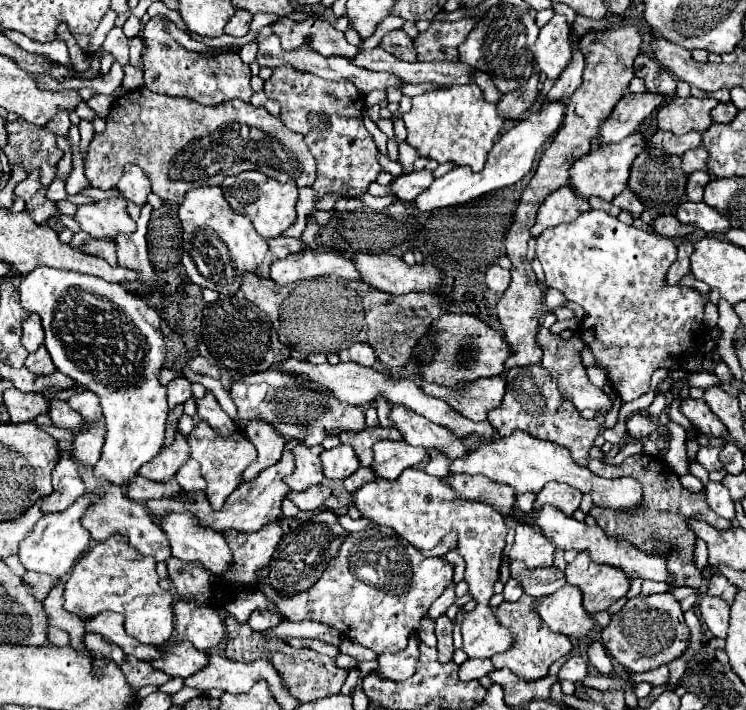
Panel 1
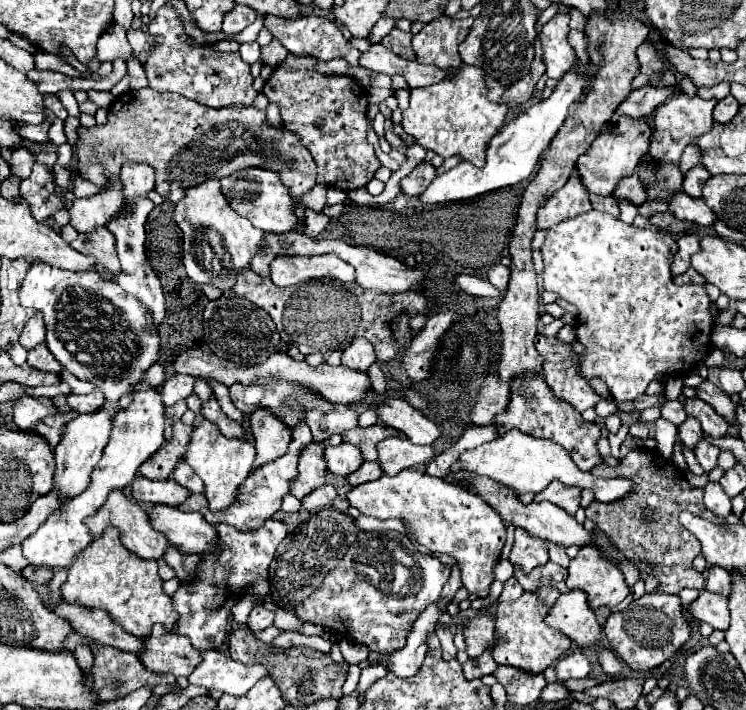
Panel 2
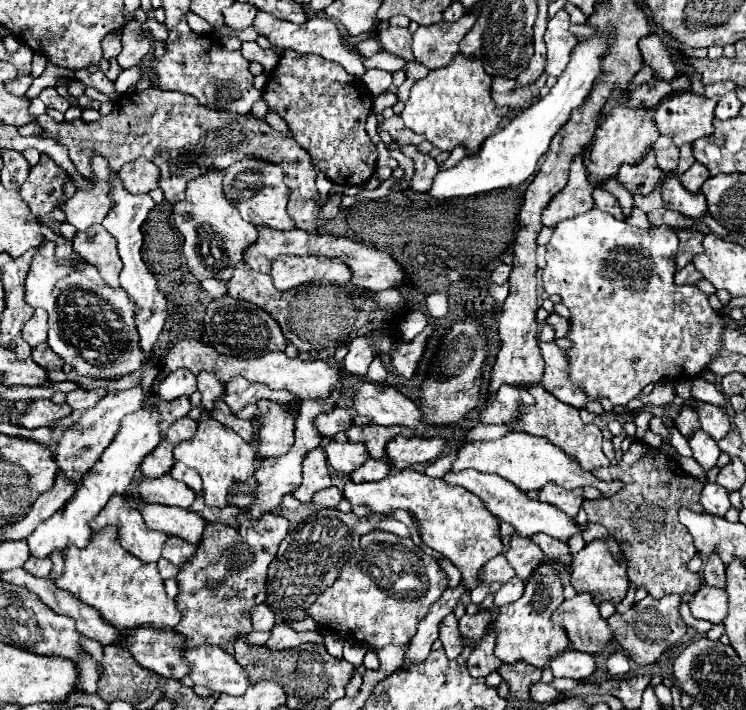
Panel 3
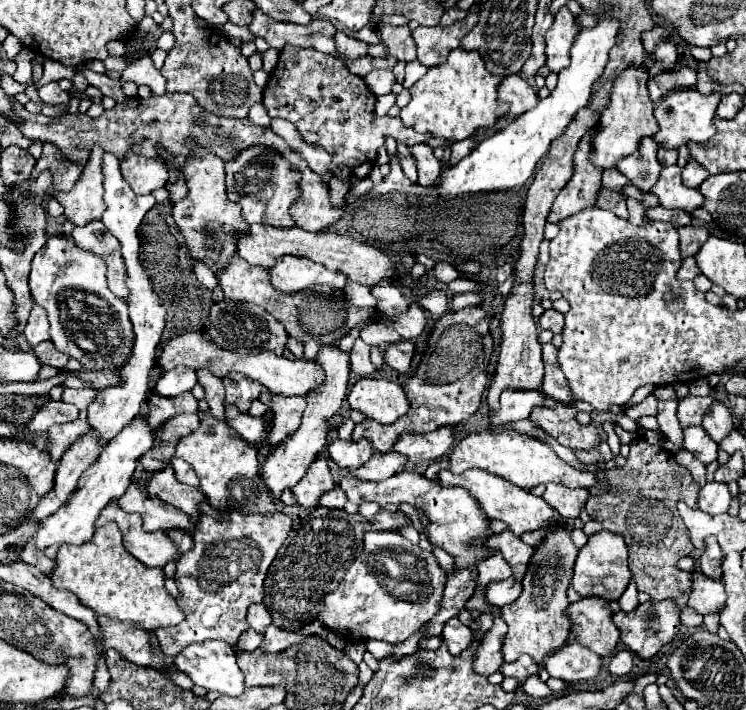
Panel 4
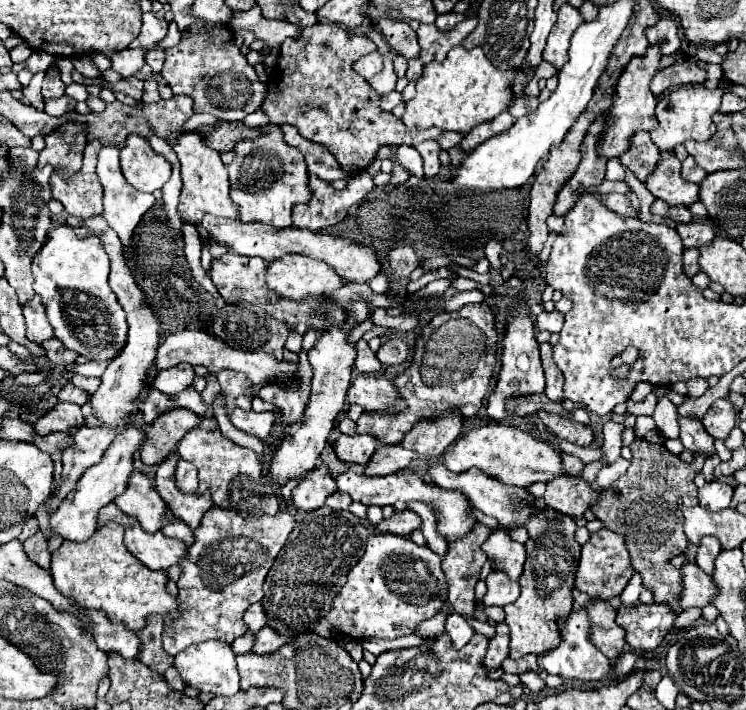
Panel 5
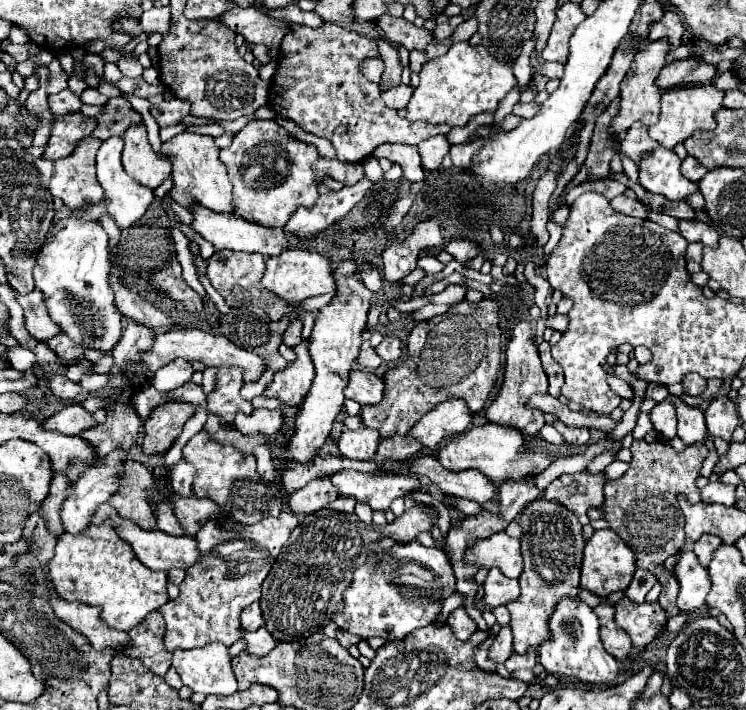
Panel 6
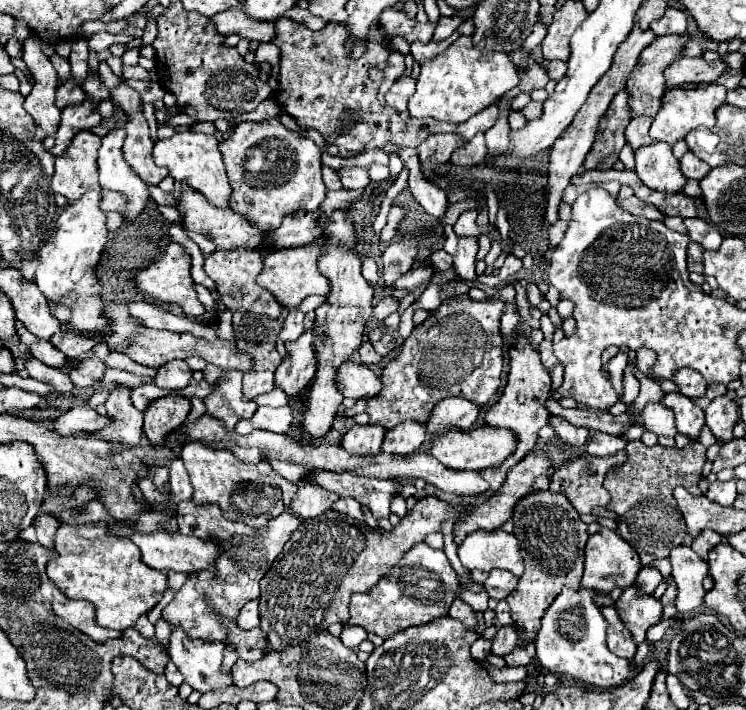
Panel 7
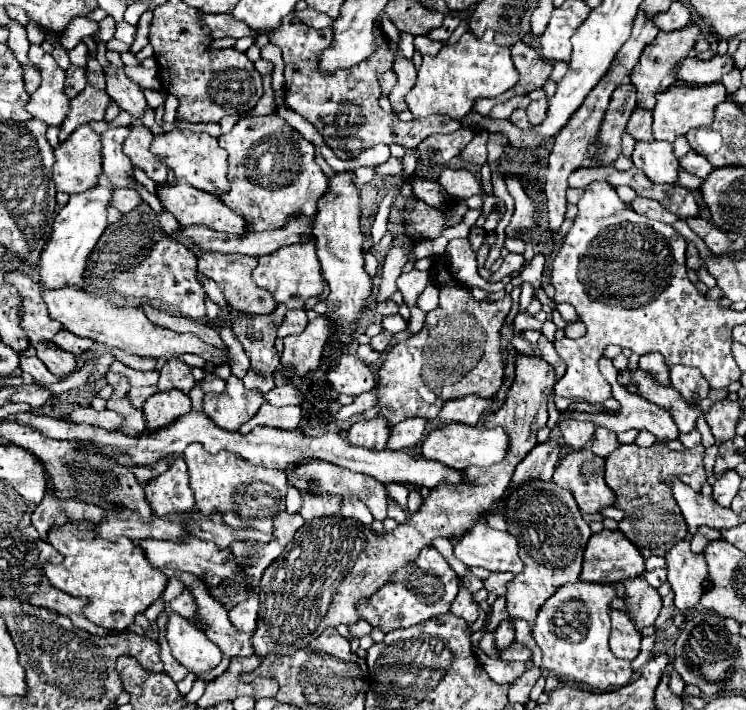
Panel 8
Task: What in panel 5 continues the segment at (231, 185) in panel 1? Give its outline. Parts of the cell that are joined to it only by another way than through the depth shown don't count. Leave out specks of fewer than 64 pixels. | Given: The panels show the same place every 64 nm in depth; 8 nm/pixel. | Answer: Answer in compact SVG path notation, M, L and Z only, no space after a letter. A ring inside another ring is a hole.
M266 124L260 128L262 136L240 140L234 150L222 152L222 162L230 174L230 196L240 206L242 222L288 228L292 224L292 208L310 202L312 196L308 186L308 166L304 154L284 140L278 124Z

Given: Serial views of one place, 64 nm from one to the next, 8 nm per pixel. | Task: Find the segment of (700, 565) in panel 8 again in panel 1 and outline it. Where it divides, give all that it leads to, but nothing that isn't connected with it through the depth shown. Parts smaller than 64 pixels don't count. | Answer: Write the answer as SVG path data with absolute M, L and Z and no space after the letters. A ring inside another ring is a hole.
M702 596L698 602L698 612L700 612L702 622L710 628L714 636L726 638L730 608L724 600L718 600L716 596Z

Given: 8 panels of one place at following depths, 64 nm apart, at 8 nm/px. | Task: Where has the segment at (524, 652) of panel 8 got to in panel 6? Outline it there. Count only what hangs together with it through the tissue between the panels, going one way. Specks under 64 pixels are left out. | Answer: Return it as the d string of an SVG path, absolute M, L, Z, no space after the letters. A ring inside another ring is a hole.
M530 648L530 652L526 652L526 654L516 654L514 652L504 664L506 664L508 672L514 672L518 668L534 668L534 664L536 664L536 650Z

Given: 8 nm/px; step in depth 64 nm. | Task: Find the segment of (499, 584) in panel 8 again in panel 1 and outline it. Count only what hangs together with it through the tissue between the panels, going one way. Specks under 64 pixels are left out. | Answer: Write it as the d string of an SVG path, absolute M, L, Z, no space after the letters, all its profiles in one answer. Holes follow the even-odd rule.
M510 578L510 580L506 582L506 586L504 586L504 600L512 602L512 600L518 600L522 594L524 594L524 590L522 590L520 582L514 580L514 578Z

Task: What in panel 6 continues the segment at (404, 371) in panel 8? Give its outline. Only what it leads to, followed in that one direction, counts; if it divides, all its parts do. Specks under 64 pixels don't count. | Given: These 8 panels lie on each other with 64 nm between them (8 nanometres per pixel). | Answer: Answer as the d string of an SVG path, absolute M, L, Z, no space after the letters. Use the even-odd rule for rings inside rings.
M466 298L450 306L446 314L414 324L406 342L404 360L388 368L384 374L384 400L372 406L362 406L364 426L380 430L382 438L392 436L394 432L406 434L426 412L448 398L462 398L472 412L478 412L498 380L502 362L498 324L496 300L472 304Z

